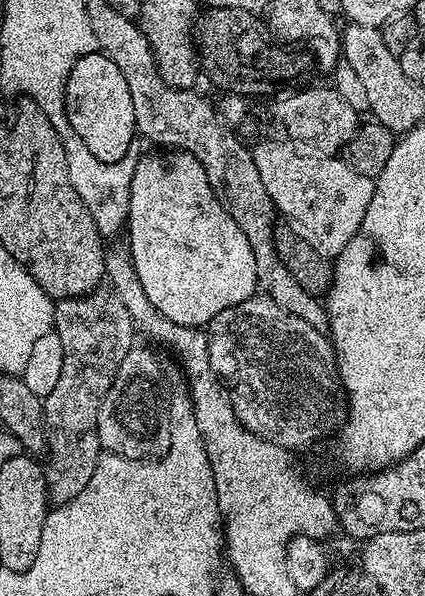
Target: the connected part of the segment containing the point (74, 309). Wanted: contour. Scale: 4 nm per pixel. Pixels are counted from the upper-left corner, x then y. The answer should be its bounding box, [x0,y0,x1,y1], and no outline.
[45,288,135,504]

